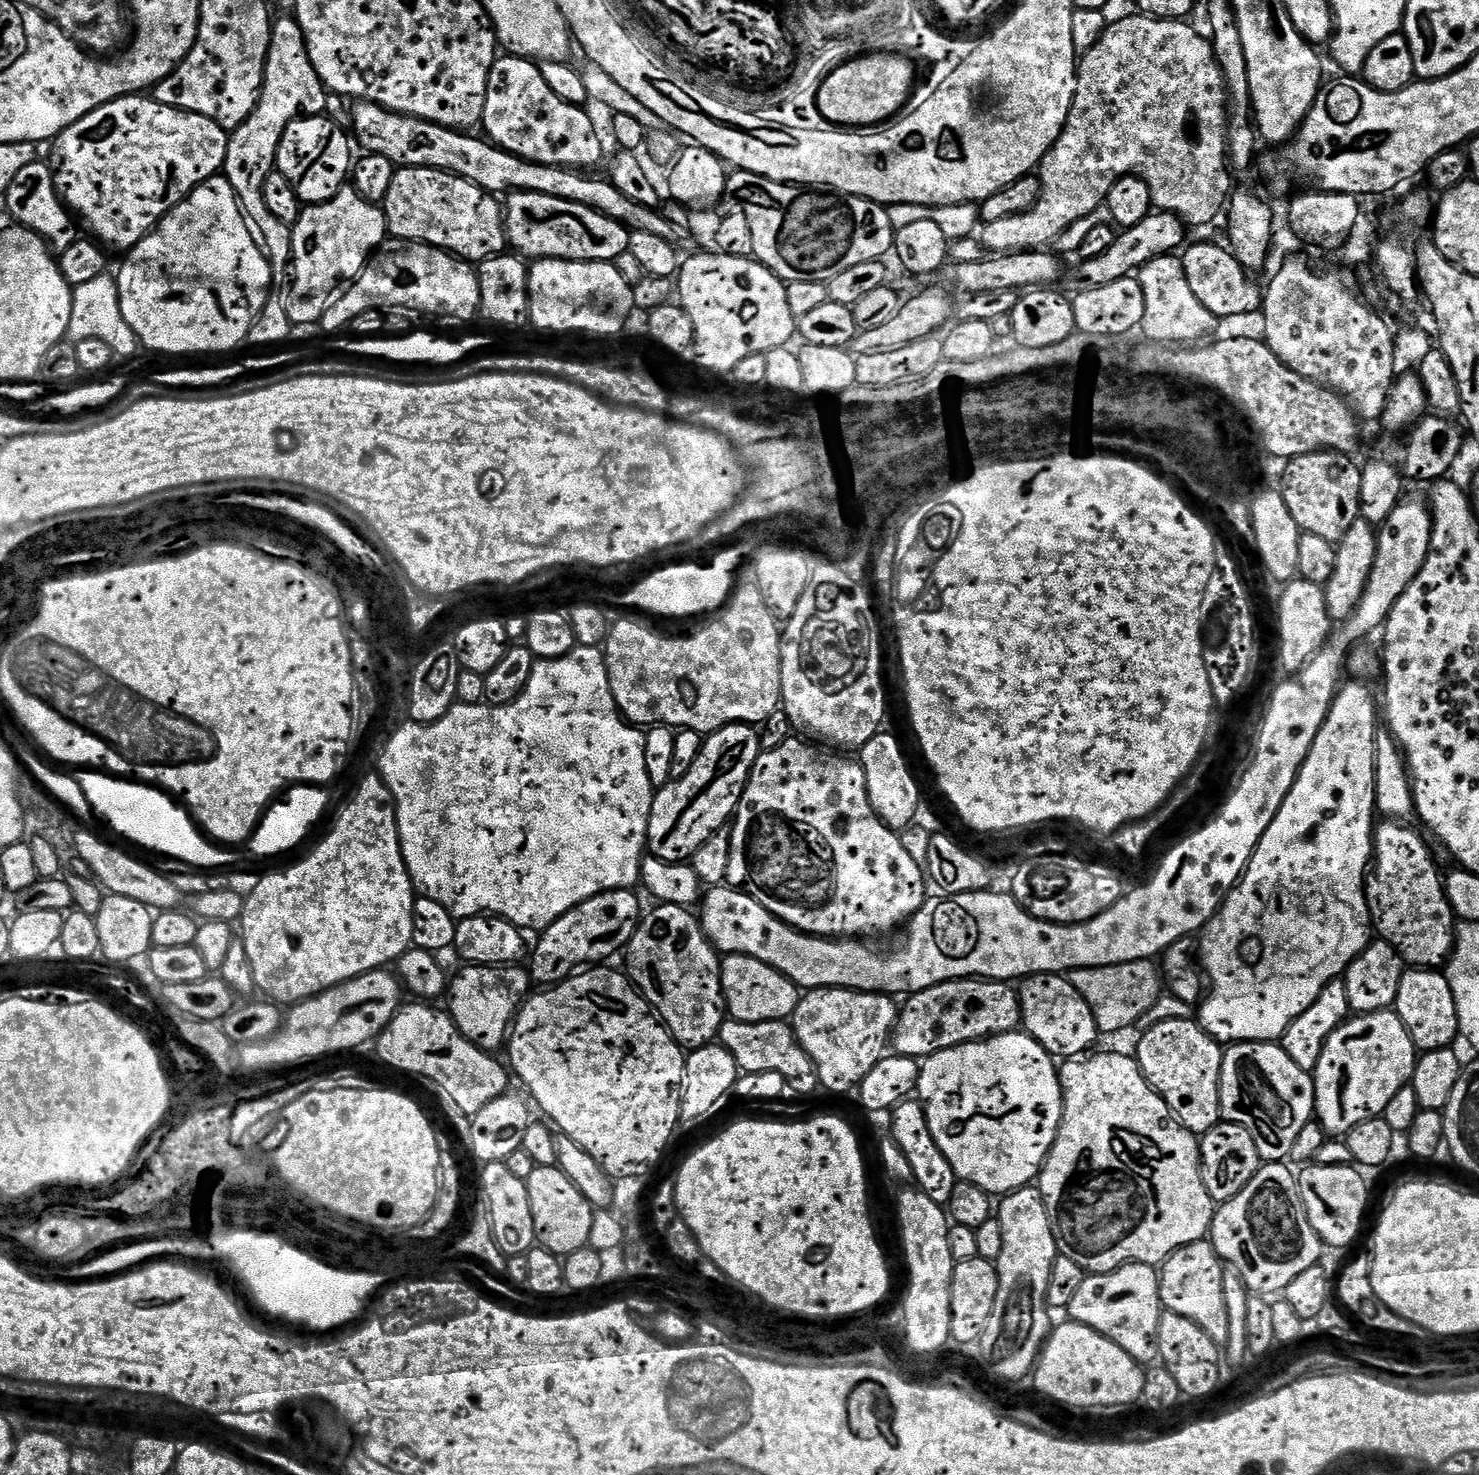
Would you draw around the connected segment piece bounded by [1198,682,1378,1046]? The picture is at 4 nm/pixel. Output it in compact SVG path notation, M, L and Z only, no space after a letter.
M1345 683L1336 693L1332 708L1324 725L1318 730L1318 738L1314 738L1314 746L1310 746L1310 754L1306 754L1306 762L1294 782L1290 786L1290 794L1286 794L1286 802L1282 802L1282 810L1274 814L1274 822L1270 822L1270 830L1262 834L1262 842L1254 850L1248 863L1248 869L1242 874L1240 883L1222 902L1222 906L1210 918L1210 922L1198 936L1198 960L1202 965L1203 975L1210 985L1210 991L1199 1005L1200 1016L1198 1023L1204 1027L1221 1045L1231 1046L1241 1042L1276 1042L1283 1037L1285 1030L1322 994L1322 990L1332 980L1341 979L1344 971L1352 965L1352 960L1364 951L1370 943L1370 917L1368 915L1368 897L1366 895L1366 877L1374 860L1374 821L1377 819L1376 810L1376 716L1378 720L1378 700L1372 697L1367 683Z

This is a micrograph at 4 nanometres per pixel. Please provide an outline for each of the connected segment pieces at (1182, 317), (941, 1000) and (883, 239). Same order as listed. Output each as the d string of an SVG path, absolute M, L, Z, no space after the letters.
M1179 255L1154 258L1139 269L1139 276L1140 296L1144 299L1142 324L1144 320L1144 336L1148 339L1145 341L1160 346L1192 346L1209 339L1207 336L1215 330L1218 317L1194 298L1194 290L1190 290L1190 282L1186 282L1184 261Z
M947 980L930 986L921 992L913 992L899 1009L896 1024L892 1027L890 1048L895 1055L927 1058L954 1046L969 1044L975 1040L987 1040L990 1036L1017 1031L1021 1027L1020 994L1011 983L1003 980Z
M733 171L729 175L724 195L733 200L739 211L749 219L754 238L753 257L785 282L827 282L834 274L859 266L861 262L884 260L893 251L896 230L892 228L888 208L861 196L833 194L828 190L813 190L799 184L783 184L758 174Z

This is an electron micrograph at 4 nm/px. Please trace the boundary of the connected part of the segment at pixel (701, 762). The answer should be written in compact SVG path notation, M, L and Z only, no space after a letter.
M731 724L711 733L686 774L655 789L648 819L647 851L671 864L691 861L692 855L736 814L752 767L762 749L759 731L751 724Z

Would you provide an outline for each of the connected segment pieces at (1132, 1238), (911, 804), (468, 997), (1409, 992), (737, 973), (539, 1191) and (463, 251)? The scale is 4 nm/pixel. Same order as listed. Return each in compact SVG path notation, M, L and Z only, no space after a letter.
M1099 1052L1087 1058L1068 1058L1059 1065L1060 1089L1064 1095L1062 1122L1054 1146L1044 1159L1044 1167L1040 1169L1038 1177L1038 1187L1044 1199L1046 1214L1054 1230L1057 1253L1078 1262L1078 1266L1082 1266L1088 1274L1113 1272L1115 1268L1120 1268L1124 1264L1151 1264L1153 1266L1163 1264L1170 1254L1174 1254L1182 1246L1190 1246L1194 1242L1205 1239L1211 1233L1212 1219L1217 1209L1217 1205L1210 1198L1202 1182L1200 1141L1197 1133L1186 1130L1177 1122L1171 1110L1166 1106L1166 1102L1148 1085L1142 1070L1136 1065L1131 1055L1123 1056L1120 1052Z
M887 730L876 733L870 742L859 749L858 762L866 774L866 790L870 798L870 806L878 814L878 818L887 828L901 830L913 823L917 813L921 811L920 805L920 784L904 757L904 748L896 736L891 736Z
M479 966L461 967L461 972L457 976L451 977L450 983L446 989L446 1011L452 1017L452 1021L460 1033L467 1040L477 1044L486 1052L495 1053L496 1048L503 1049L508 1039L509 1031L512 1027L513 1019L522 1003L522 998L529 995L530 989L530 972L524 966L501 966L498 968L481 968Z
M1417 968L1405 971L1402 982L1398 982L1398 998L1394 1010L1406 1026L1406 1034L1421 1053L1452 1048L1460 1036L1458 1010L1454 1006L1454 994L1450 990L1447 975L1440 970Z
M725 955L720 961L720 977L727 1015L742 1022L788 1020L794 1014L802 995L793 980L774 970L774 966L758 962L758 958L753 956Z
M536 1166L526 1181L530 1196L530 1211L534 1214L534 1230L539 1247L550 1250L561 1258L574 1254L574 1250L588 1247L590 1226L594 1222L592 1203L562 1174L558 1167Z
M397 167L394 182L390 182L390 190L382 207L388 223L388 236L397 236L397 241L428 244L469 262L489 260L491 256L499 256L505 251L504 209L501 201L493 193L474 186L474 182L455 176L453 172L443 172L437 168Z

